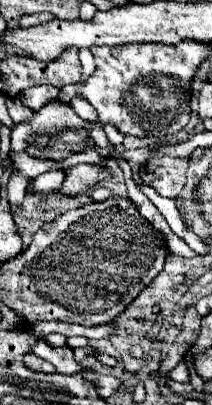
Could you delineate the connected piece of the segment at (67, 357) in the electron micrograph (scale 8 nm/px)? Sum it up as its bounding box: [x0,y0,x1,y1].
[32,337,82,375]

